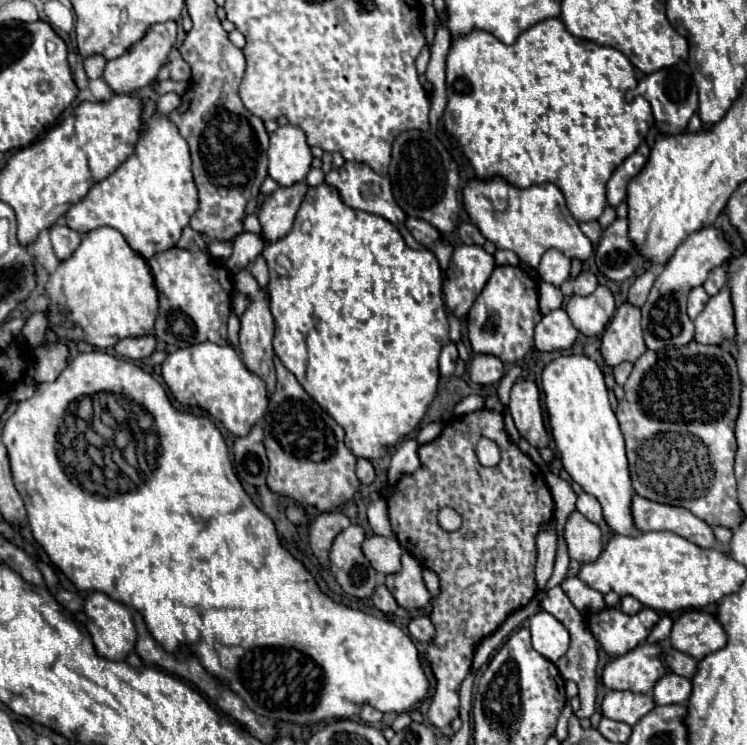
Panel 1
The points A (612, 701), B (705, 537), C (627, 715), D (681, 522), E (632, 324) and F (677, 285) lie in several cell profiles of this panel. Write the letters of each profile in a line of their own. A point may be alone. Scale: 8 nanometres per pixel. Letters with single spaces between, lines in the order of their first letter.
A C
B D
E
F

